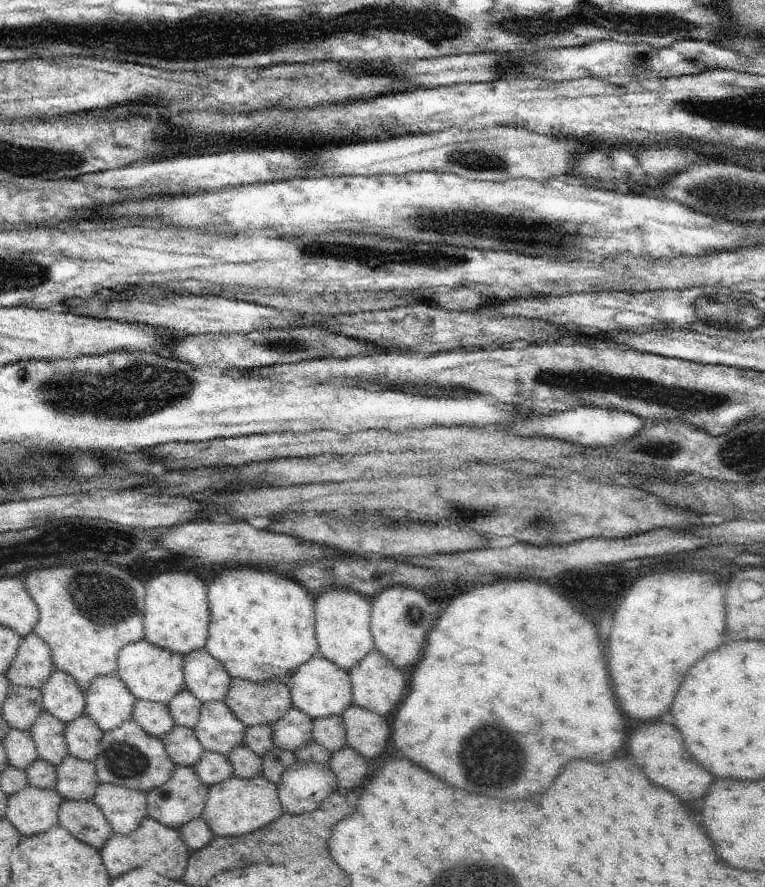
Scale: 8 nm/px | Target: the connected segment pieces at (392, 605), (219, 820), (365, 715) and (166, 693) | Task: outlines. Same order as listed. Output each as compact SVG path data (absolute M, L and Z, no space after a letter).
M392 586L372 599L371 633L375 648L380 650L398 670L406 670L422 658L428 634L438 619L436 606L426 600L425 594L412 586Z
M262 773L248 780L232 775L228 780L209 787L201 817L206 820L215 837L238 838L260 830L272 824L284 813L279 799L278 785L270 782Z
M350 704L341 718L344 721L347 746L374 764L374 756L384 752L390 738L390 726L386 718L356 704Z
M142 638L136 644L128 644L126 648L120 650L116 675L124 681L128 690L134 694L137 700L148 700L168 705L172 698L185 688L184 657L172 650L154 646L152 642Z

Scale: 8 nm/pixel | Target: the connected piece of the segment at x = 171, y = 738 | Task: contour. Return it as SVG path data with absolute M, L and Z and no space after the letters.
M175 724L162 739L166 754L174 761L176 767L193 767L205 751L196 738L194 729L186 726Z

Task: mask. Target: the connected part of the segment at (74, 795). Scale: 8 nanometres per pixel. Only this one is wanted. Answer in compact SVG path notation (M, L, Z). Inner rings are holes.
M68 754L57 767L55 788L64 799L91 800L99 784L95 762L80 760Z

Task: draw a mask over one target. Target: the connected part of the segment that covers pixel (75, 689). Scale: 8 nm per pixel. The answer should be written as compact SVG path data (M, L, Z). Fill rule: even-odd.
M56 670L41 690L43 710L67 725L84 713L85 692L70 674Z

